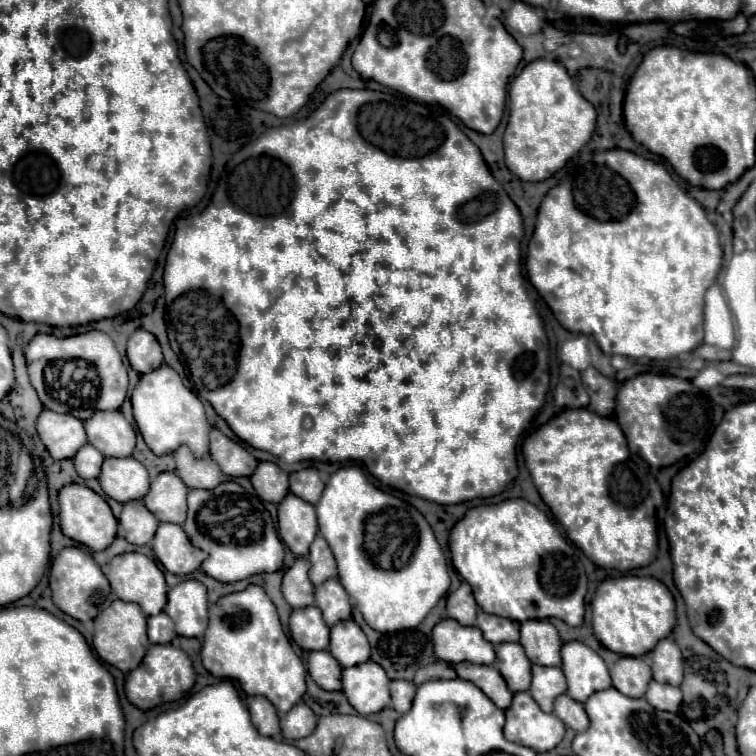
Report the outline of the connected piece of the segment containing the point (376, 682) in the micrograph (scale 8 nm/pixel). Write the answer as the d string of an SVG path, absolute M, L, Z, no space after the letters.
M372 660L364 664L356 664L356 668L342 670L342 692L348 702L360 714L380 712L390 704L390 678L384 668Z

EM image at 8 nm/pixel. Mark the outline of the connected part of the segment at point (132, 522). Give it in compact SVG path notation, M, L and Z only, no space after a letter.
M142 500L126 502L118 522L122 528L122 536L130 544L136 544L136 546L150 544L156 534L156 528L158 528L156 516L152 516L152 512L148 512L148 508L144 508Z

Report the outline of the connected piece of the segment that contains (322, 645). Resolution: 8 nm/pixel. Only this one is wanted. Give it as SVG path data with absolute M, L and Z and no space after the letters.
M316 606L294 610L290 616L290 632L294 642L304 650L326 650L330 628L322 620L322 612Z

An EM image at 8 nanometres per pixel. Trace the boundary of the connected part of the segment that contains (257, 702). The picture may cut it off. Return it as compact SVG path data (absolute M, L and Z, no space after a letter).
M252 696L248 698L248 708L252 722L256 730L262 736L280 738L280 726L278 726L278 710L272 706L272 702L264 696Z

